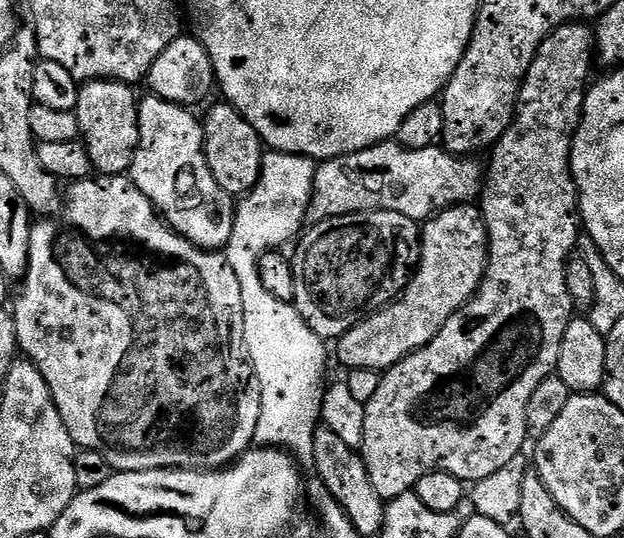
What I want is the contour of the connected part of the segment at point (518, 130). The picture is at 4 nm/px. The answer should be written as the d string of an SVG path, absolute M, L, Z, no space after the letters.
M577 21L562 25L551 31L546 41L542 41L524 78L516 102L516 115L512 118L510 129L506 129L504 136L492 148L490 152L492 160L486 163L484 190L478 200L488 230L488 268L484 280L480 282L479 289L468 304L458 313L454 313L454 317L450 317L446 325L442 325L438 337L434 337L430 345L410 353L410 357L398 361L398 365L381 374L377 392L374 393L374 397L370 397L368 403L363 404L366 413L366 429L362 437L362 445L358 450L360 456L364 458L366 473L370 473L370 481L382 500L387 501L413 490L418 480L426 477L426 473L431 471L448 471L454 477L463 479L465 484L476 484L480 479L498 473L504 465L510 465L514 456L525 450L524 443L529 442L526 405L530 405L530 396L534 394L534 389L538 389L538 385L542 385L546 377L554 374L558 365L558 353L562 353L562 337L566 337L566 325L574 317L572 298L566 289L566 265L572 252L577 250L578 240L582 235L582 224L580 194L576 192L576 182L572 176L572 136L578 129L580 114L584 111L584 96L586 84L589 82L588 74L592 71L592 59L594 63L594 31L587 22Z

